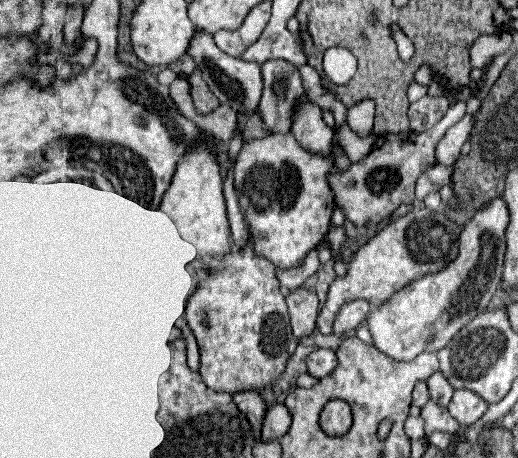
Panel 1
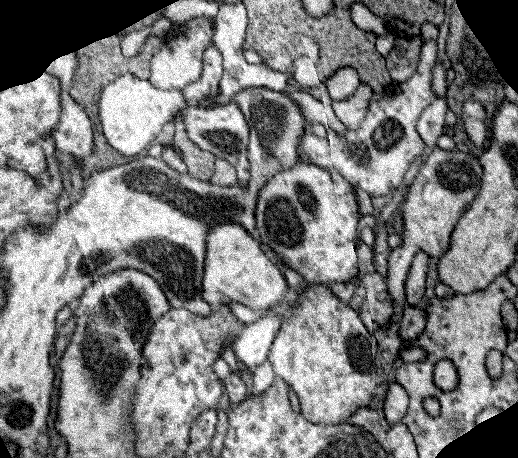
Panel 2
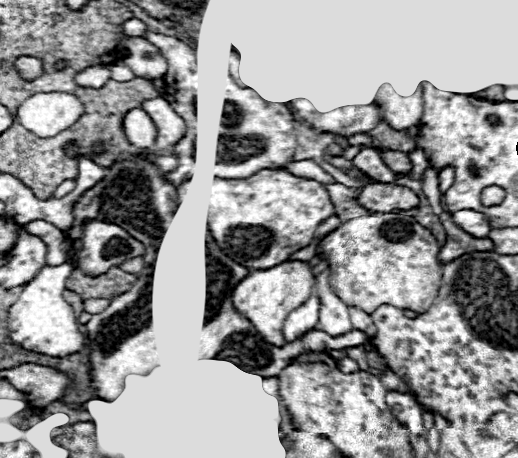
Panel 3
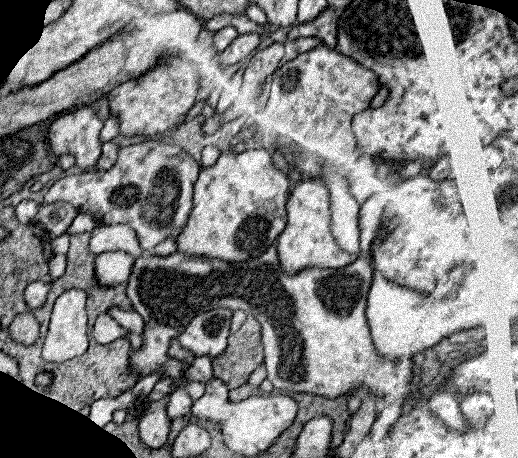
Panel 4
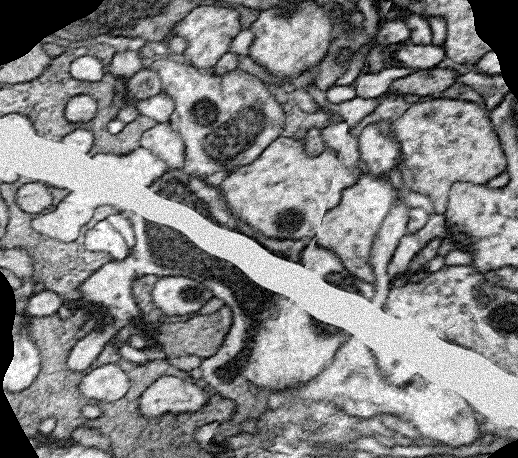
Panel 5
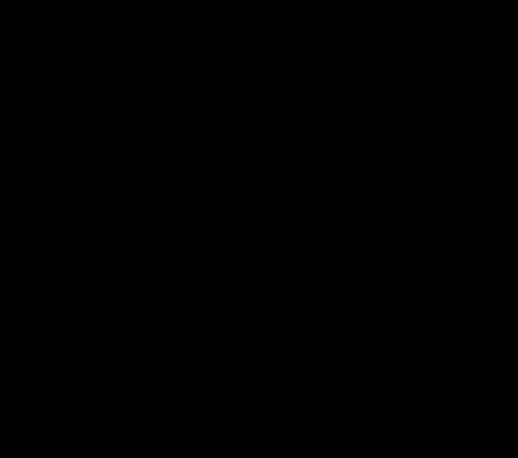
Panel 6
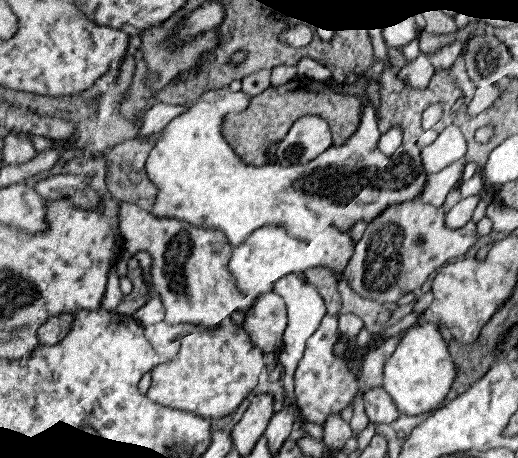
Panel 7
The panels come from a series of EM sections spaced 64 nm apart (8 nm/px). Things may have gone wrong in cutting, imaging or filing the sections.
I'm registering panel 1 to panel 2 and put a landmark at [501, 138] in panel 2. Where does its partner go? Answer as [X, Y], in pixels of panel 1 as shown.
[486, 224]

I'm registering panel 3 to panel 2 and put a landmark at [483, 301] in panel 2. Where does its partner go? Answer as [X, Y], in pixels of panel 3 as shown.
[437, 104]

